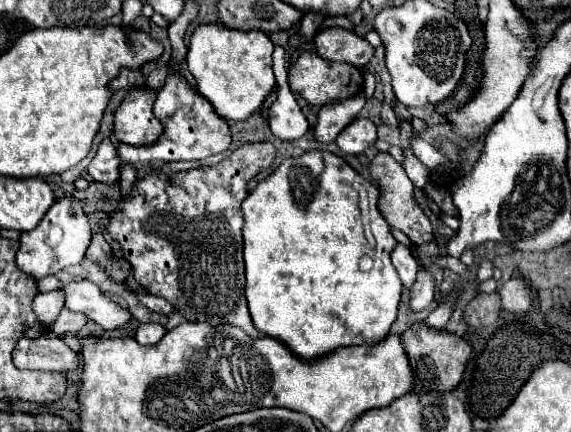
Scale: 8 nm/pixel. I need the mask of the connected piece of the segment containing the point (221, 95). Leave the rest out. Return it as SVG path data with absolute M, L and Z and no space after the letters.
M211 23L199 25L193 31L189 41L187 65L197 81L197 93L211 101L221 117L245 121L263 105L265 97L275 87L271 55L273 43L263 31L235 31Z

